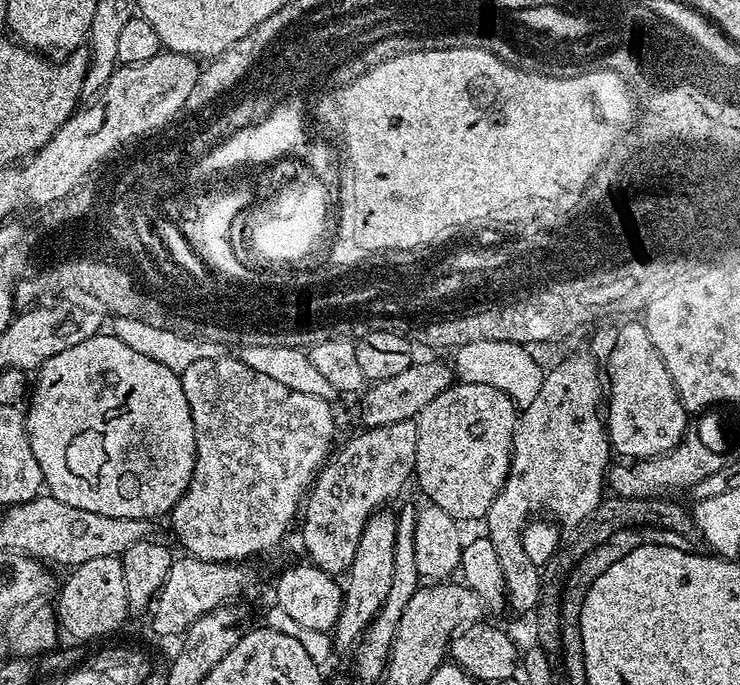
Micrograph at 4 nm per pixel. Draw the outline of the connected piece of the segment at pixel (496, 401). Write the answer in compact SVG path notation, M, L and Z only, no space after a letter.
M453 383L451 388L442 390L442 394L438 394L430 406L423 408L415 421L418 426L418 454L414 480L428 495L427 503L446 510L446 514L453 516L457 522L483 521L507 480L517 417L517 401L489 384Z

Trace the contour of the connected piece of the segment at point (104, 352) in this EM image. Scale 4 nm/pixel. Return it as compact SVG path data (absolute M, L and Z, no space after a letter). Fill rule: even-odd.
M97 334L86 338L86 342L78 342L78 346L70 346L70 350L62 350L62 354L54 354L54 358L50 358L43 366L38 370L38 376L40 381L35 381L34 387L30 392L30 400L32 396L32 405L26 408L26 423L28 425L28 441L30 442L30 450L34 450L34 458L38 458L38 466L42 470L44 475L44 488L54 497L58 498L58 502L66 502L66 506L74 506L78 510L90 510L94 514L106 514L110 518L134 518L135 520L152 520L163 514L171 513L172 507L180 501L182 494L188 489L188 483L192 477L192 471L196 465L196 434L194 432L194 418L190 412L190 406L186 400L186 394L182 390L182 382L180 381L179 375L175 372L171 372L162 362L156 362L154 358L147 357L146 354L140 354L138 350L132 350L126 342L119 340L117 336L111 334ZM112 492L118 492L114 500L118 500L122 506L120 508L108 508L106 506L106 494L110 494L110 500L112 500Z

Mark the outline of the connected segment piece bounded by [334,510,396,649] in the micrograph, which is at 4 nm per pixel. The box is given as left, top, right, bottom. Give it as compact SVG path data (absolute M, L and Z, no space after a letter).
M377 510L366 522L362 538L358 538L358 550L354 550L354 562L342 580L344 601L334 629L334 644L337 649L351 649L372 625L378 610L390 594L390 581L394 578L394 542L396 541L396 517L388 510Z

